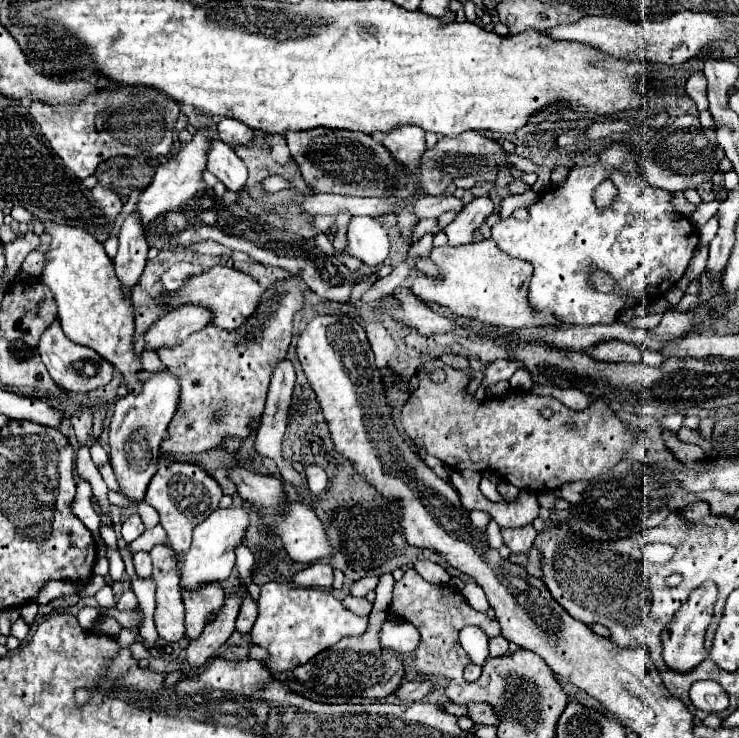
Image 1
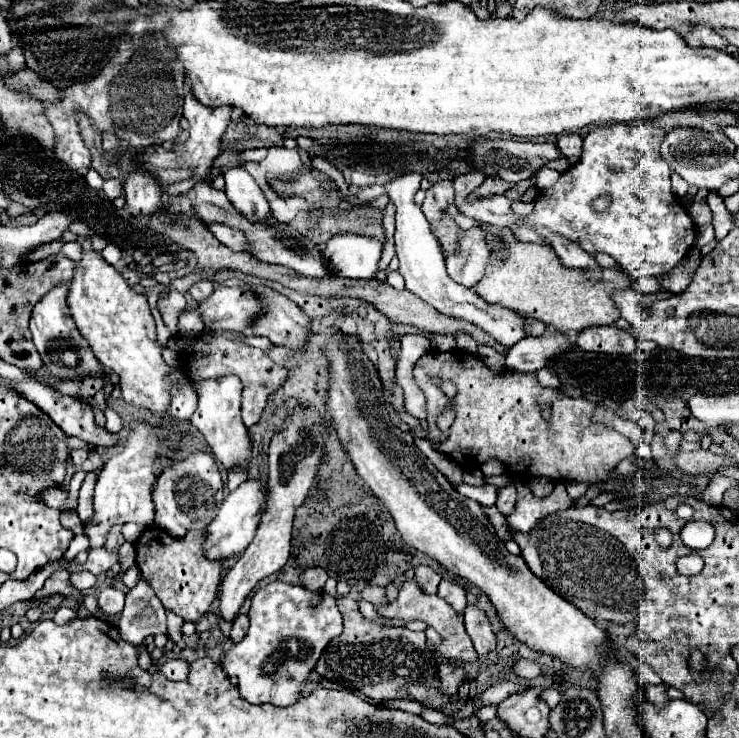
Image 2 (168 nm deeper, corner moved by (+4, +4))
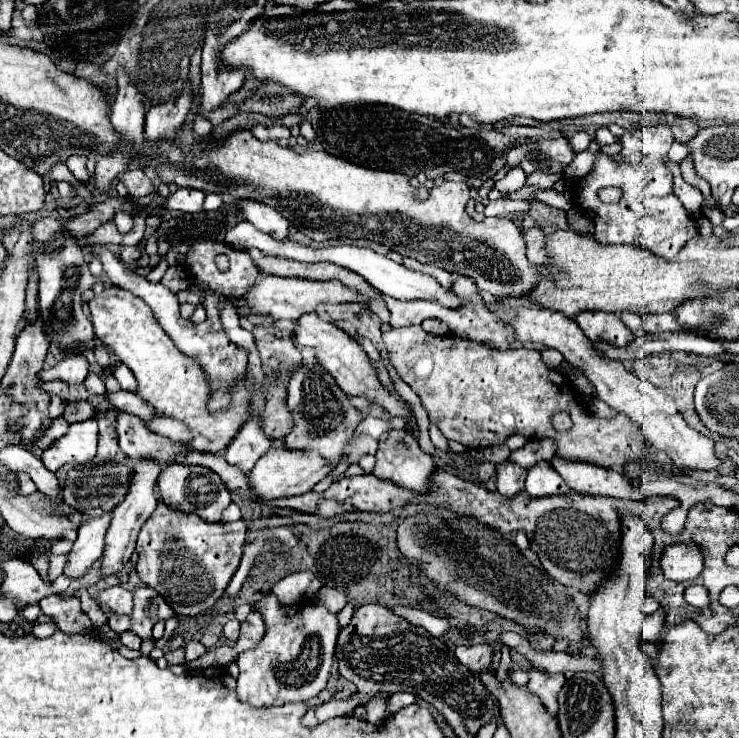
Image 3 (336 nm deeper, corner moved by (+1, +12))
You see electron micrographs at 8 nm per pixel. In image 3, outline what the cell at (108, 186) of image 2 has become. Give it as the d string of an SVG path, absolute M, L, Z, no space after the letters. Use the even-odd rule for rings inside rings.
M128 168L120 174L120 182L124 182L124 186L128 188L128 194L134 198L142 198L146 194L150 194L154 188L152 178L148 178L144 172L140 172L140 168Z

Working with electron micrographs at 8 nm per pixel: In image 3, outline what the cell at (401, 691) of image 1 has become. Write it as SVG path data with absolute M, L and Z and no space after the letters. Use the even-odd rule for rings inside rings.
M476 644L476 646L456 646L454 650L456 658L462 666L466 666L470 672L480 676L480 670L490 666L492 650L488 644Z

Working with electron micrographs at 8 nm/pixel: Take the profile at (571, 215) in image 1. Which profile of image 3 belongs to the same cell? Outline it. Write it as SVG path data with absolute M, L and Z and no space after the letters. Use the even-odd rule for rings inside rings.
M664 124L646 126L646 128L638 128L638 130L624 130L624 134L618 138L618 142L622 144L622 156L626 160L622 164L616 164L614 160L610 160L610 156L596 154L592 170L582 178L580 190L576 192L576 204L582 210L588 210L588 214L592 216L592 220L596 224L596 232L594 232L596 242L600 242L600 244L632 244L632 246L642 246L650 254L654 254L658 258L672 260L686 246L686 242L690 238L698 236L696 222L690 218L690 214L686 212L682 202L672 192L672 172L666 166L666 154L670 150L672 142L674 142L672 130L668 126L664 126ZM606 186L616 186L616 188L624 190L624 196L622 196L622 200L618 204L604 204L604 202L600 202L598 190L602 190Z

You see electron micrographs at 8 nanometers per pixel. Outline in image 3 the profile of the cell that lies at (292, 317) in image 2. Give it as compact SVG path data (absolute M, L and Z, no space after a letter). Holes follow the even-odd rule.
M316 312L302 314L296 320L296 326L292 330L292 340L294 340L294 344L312 350L316 360L318 360L318 364L336 380L336 384L346 394L350 394L350 396L366 396L370 402L380 404L392 416L406 418L408 414L412 414L408 404L396 392L388 392L388 390L382 388L382 384L378 382L378 376L376 376L376 368L370 364L370 360L368 360L366 352L362 350L362 346L354 338L350 338L346 332L336 328L334 324L322 320Z

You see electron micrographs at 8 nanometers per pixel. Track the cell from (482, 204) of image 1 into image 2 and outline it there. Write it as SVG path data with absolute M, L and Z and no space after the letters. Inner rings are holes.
M463 230L459 252L447 256L447 274L467 288L473 288L485 274L489 264L489 248L483 240L483 230Z

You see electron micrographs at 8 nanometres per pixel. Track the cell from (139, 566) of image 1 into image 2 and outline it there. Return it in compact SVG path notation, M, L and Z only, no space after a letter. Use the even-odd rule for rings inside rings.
M139 580L137 586L127 592L125 610L117 622L121 638L139 646L151 634L167 634L165 622L163 604L153 588L145 580Z

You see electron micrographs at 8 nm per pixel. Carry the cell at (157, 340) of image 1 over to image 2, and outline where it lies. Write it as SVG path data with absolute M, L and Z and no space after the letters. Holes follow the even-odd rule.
M221 286L199 304L197 312L211 330L245 332L245 328L249 328L249 320L261 312L261 304L257 304L257 296L253 296L249 288Z

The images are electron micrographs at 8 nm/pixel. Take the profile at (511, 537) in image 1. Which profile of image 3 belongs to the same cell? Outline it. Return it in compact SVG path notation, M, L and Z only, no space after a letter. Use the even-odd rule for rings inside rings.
M538 462L534 468L528 470L524 492L530 498L544 498L554 494L570 494L572 490L560 478L560 474L550 466L550 462Z

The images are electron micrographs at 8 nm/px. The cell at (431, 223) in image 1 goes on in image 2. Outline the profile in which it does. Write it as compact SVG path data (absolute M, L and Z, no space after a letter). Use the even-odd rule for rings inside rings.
M452 205L447 209L447 213L455 220L456 224L463 230L467 230L481 225L481 222L461 215L457 208Z

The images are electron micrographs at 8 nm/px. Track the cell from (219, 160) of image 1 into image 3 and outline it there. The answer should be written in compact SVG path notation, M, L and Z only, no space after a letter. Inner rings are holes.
M240 200L240 210L248 222L252 222L258 230L272 234L274 238L288 236L288 220L272 206L258 200Z

